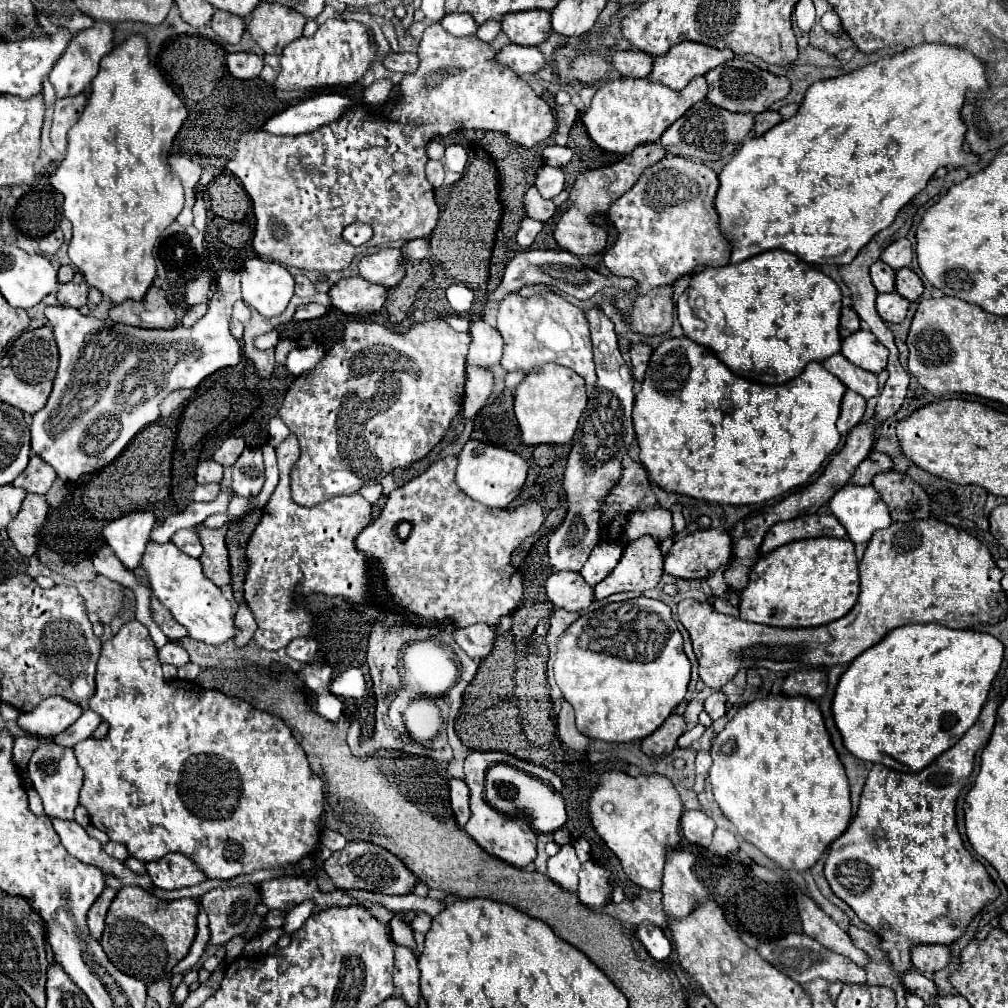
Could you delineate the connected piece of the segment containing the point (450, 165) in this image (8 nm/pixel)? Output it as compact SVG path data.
M448 145L444 153L444 165L450 171L462 173L466 167L466 151L462 145Z

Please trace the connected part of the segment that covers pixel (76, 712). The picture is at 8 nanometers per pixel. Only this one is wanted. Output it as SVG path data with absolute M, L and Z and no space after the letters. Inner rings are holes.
M50 697L44 699L34 711L22 713L18 717L18 725L30 735L58 735L66 731L80 715L82 707L76 703L62 697Z

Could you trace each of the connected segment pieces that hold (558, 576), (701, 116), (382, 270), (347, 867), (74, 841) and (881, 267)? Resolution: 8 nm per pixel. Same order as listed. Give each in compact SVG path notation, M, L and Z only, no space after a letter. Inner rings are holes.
M558 571L546 579L548 599L566 611L582 611L594 601L594 589L582 579L580 573Z
M700 101L694 107L690 107L674 125L670 125L662 137L660 145L680 157L696 157L700 161L718 161L726 155L732 155L738 145L746 139L754 125L754 115L740 115L740 113L730 113L726 109L720 109L708 101Z
M380 249L378 253L362 257L360 265L360 277L364 277L370 283L378 283L382 287L396 287L404 275L404 259L400 249Z
M348 841L342 851L334 851L324 861L323 869L338 889L364 889L364 891L380 891L386 895L406 895L412 891L416 883L416 877L396 855L366 841Z
M52 819L52 825L54 825L58 837L62 839L62 845L76 859L80 859L84 863L90 863L90 865L96 865L102 871L114 873L124 885L138 885L138 887L142 887L146 891L152 889L152 881L150 881L148 875L136 875L128 867L124 867L124 863L120 863L116 859L110 859L102 851L102 845L96 839L92 839L78 823Z
M876 261L870 267L870 275L872 275L872 283L878 289L878 293L890 293L894 291L894 279L896 273L892 267L888 267L884 261Z

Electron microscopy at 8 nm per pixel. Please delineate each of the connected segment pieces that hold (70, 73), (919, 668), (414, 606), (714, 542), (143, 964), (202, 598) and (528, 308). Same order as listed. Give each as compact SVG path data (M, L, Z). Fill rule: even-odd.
M94 23L90 29L86 29L82 33L76 33L74 39L68 43L66 51L60 55L58 63L54 63L54 69L48 75L50 83L56 89L56 97L64 99L64 97L70 97L70 95L84 93L84 89L90 85L90 81L98 73L100 59L106 53L110 53L112 47L114 47L114 35L112 35L112 25L110 23Z
M942 625L896 627L880 643L856 657L836 687L832 711L846 749L858 759L884 763L896 771L914 773L924 769L958 743L958 739L974 725L988 699L1002 657L1004 645L990 633L948 629Z
M446 457L444 461L432 463L410 483L394 489L386 497L380 517L358 535L356 547L380 563L389 597L421 622L442 623L444 619L452 619L456 627L468 627L474 623L498 625L500 617L510 615L522 597L522 577L512 577L514 567L510 565L510 555L528 535L534 535L542 527L544 513L540 505L520 505L512 511L480 505L462 493L454 481L454 471L456 459ZM400 521L408 521L412 525L410 537L404 541L394 535L394 525Z
M700 529L678 539L664 557L664 573L678 579L702 579L726 565L730 535L722 529Z
M122 887L106 915L106 929L100 939L110 963L118 971L142 979L146 985L168 977L176 963L184 959L196 935L198 905L194 899L160 901L138 887Z
M148 541L138 569L146 573L152 595L174 615L174 619L180 625L188 629L188 635L192 639L218 645L236 635L232 605L230 601L224 599L222 591L202 573L202 565L198 559L186 555L170 541L168 543Z
M518 293L504 297L498 305L498 331L504 337L502 367L506 371L530 373L546 363L564 365L574 369L586 379L586 387L594 387L596 369L592 361L592 339L588 333L588 321L582 309L568 303L556 293L524 299Z

